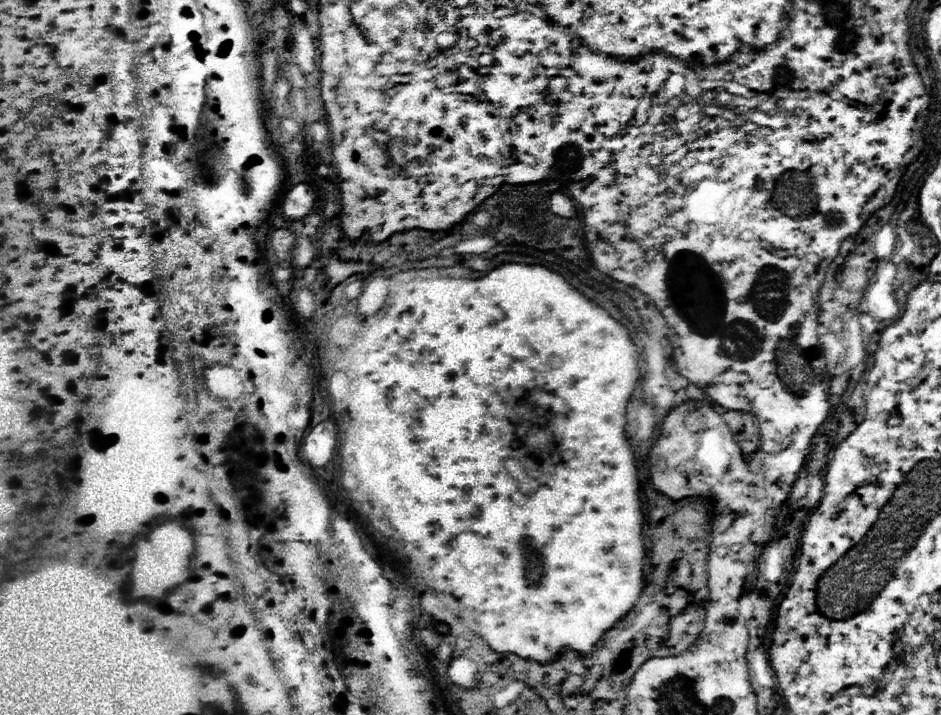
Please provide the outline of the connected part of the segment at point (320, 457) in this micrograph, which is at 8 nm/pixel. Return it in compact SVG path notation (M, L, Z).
M326 420L310 430L304 438L302 454L310 466L326 466L332 460L336 448L336 426Z

